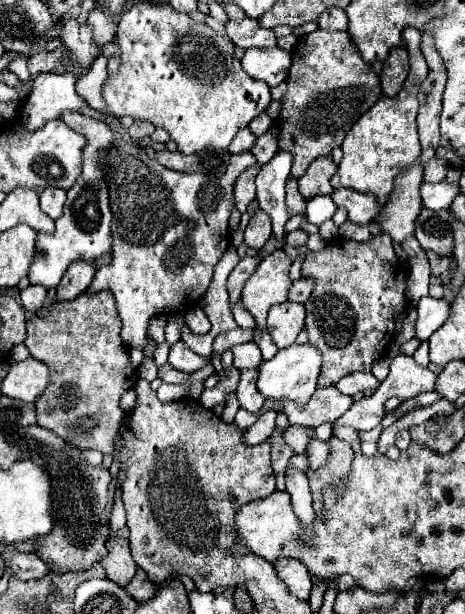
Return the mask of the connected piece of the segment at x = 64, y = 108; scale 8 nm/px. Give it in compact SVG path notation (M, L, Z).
M42 73L34 79L34 89L26 101L28 129L38 129L46 121L60 119L68 111L82 111L86 101L76 93L80 73Z

